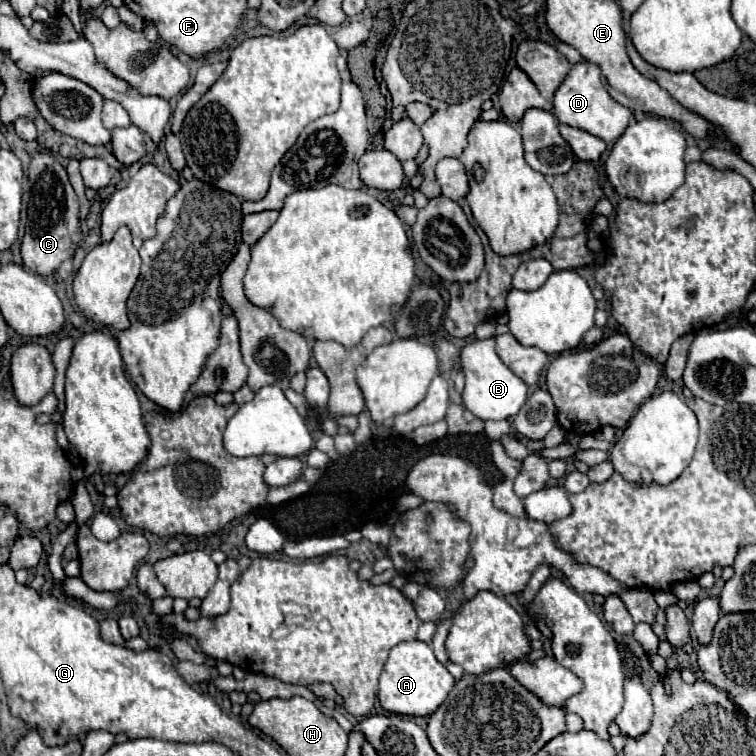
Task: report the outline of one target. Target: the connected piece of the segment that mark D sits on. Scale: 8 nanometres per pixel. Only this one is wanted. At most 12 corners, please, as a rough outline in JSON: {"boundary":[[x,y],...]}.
{"boundary":[[574,65],[556,91],[560,123],[612,145],[632,111],[608,95],[600,67]]}

